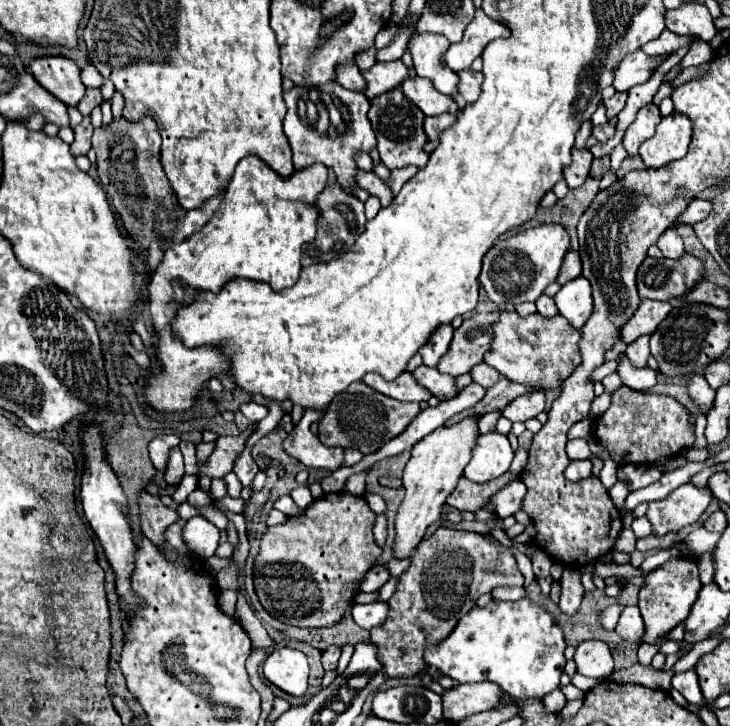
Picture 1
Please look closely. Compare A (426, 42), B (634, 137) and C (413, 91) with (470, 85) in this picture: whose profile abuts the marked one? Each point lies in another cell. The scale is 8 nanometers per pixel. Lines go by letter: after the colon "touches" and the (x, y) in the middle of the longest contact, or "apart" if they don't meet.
A: touches (457, 83)
B: apart
C: touches (455, 102)

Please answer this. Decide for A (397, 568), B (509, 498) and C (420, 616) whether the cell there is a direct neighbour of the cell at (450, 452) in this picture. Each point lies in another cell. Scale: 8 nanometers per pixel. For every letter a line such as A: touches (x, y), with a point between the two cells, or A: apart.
A: touches (401, 558)
B: apart
C: touches (415, 548)

